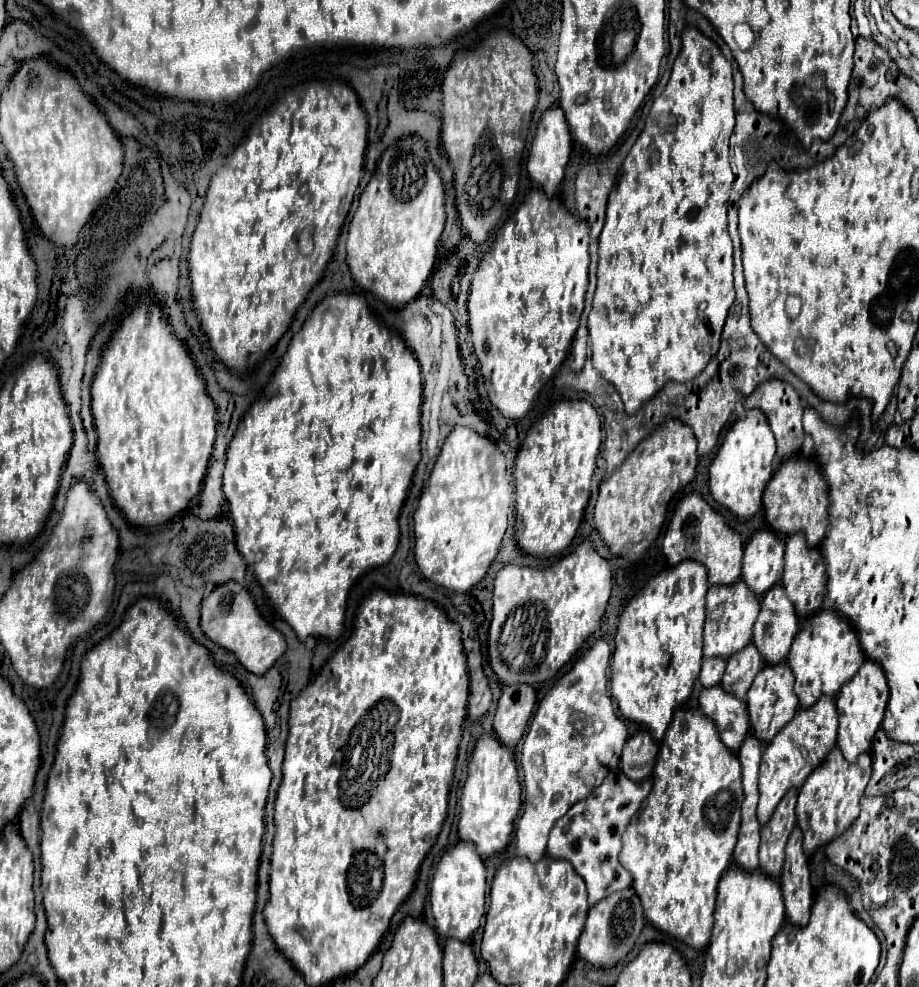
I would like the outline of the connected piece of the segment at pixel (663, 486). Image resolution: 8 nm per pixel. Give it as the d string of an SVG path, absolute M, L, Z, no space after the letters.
M667 421L635 451L625 463L607 475L599 487L595 505L595 529L601 533L605 545L613 555L637 561L657 539L671 501L675 495L695 479L697 469L697 441L689 427L681 421Z

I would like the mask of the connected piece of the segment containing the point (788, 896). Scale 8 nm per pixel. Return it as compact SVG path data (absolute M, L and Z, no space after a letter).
M795 827L787 841L787 857L781 873L781 893L785 901L787 921L805 927L813 905L813 889L809 881L807 857L801 847L801 829Z

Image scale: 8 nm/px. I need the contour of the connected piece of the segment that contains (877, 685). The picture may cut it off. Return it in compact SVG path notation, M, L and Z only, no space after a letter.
M865 661L857 675L841 687L841 693L835 699L837 713L839 713L839 737L837 737L837 747L841 749L843 757L847 761L855 761L861 753L867 753L871 749L871 741L875 731L881 725L885 705L889 697L889 687L883 675L883 669L877 667L875 661Z

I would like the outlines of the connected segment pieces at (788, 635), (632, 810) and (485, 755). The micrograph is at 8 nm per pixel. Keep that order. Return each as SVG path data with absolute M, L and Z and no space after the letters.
M775 585L761 601L761 613L753 627L753 645L757 645L765 663L777 665L787 659L797 631L799 619L795 607L785 589Z
M611 771L607 775L607 781L593 789L593 795L589 795L585 801L575 803L557 825L553 825L549 835L549 855L555 859L569 861L575 871L583 877L587 891L589 891L589 905L595 905L597 901L603 901L609 897L609 893L621 891L631 887L631 873L619 863L619 851L621 851L621 835L627 829L631 817L639 811L641 803L651 791L651 779L645 779L643 783L635 783L629 777L625 777L623 771Z
M493 735L481 737L469 761L469 773L461 797L461 817L459 817L459 837L475 845L483 859L503 851L513 833L513 821L517 819L521 807L521 785L517 775L517 765L513 753Z

